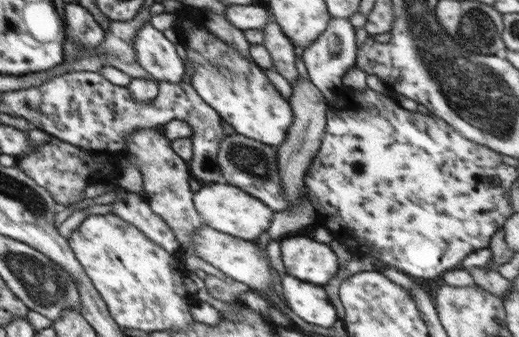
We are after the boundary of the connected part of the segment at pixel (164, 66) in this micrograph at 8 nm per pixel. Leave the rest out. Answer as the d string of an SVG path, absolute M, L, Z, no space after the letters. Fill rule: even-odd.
M146 22L134 38L134 51L138 55L140 67L152 75L152 80L169 82L172 84L182 83L185 65L178 57L174 43L157 29Z

